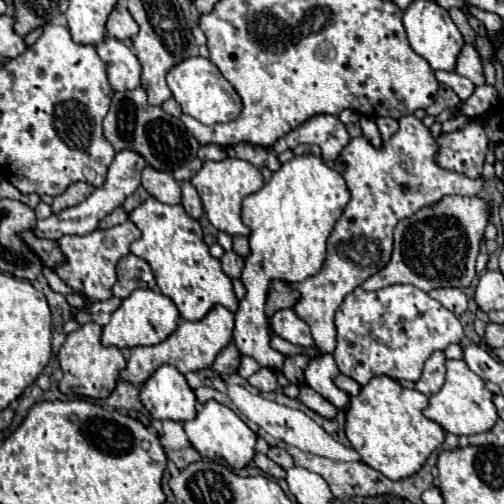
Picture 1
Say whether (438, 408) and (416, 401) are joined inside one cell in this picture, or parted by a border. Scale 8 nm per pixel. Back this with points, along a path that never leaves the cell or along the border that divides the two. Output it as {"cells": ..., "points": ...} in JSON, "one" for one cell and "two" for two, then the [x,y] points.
{"cells":"two","points":[[429,397],[429,404],[423,411],[424,416],[437,422],[445,430],[445,433]]}

